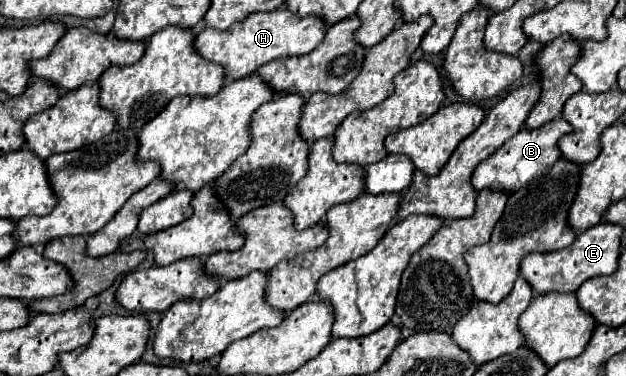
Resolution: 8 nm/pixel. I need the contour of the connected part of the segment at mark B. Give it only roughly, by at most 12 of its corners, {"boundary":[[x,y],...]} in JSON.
{"boundary":[[572,127],[522,129],[472,173],[476,191],[516,191],[560,159]]}

